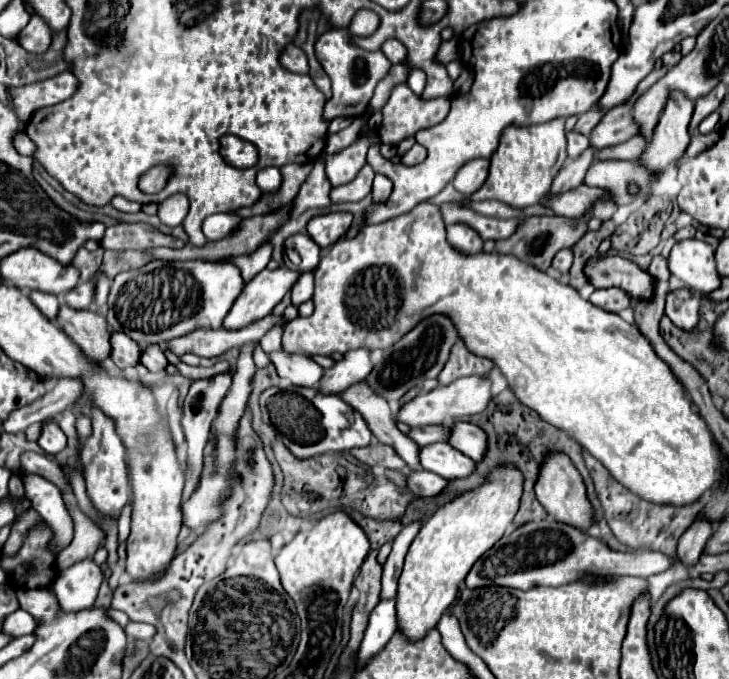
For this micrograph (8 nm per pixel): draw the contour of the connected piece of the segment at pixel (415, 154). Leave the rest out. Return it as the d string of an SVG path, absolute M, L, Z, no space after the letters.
M414 144L400 160L402 160L402 164L412 166L412 164L420 164L424 158L426 158L426 148L420 144Z

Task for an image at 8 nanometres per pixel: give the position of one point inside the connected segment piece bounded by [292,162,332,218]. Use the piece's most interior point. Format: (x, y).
(315, 191)

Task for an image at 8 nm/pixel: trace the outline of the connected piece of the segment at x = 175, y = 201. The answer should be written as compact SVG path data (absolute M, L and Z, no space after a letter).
M174 194L158 204L158 218L162 220L162 224L170 228L182 226L186 214L188 214L188 198L184 194Z

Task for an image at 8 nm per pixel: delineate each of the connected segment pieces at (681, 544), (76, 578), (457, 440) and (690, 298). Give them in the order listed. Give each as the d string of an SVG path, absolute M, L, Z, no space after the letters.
M696 516L694 522L684 530L684 534L678 540L678 558L682 560L684 566L690 566L700 558L710 534L712 534L712 522Z
M90 558L78 560L70 568L58 572L54 578L54 590L60 610L80 612L92 608L102 580L104 576L100 566L96 566Z
M454 422L450 426L448 444L458 452L466 454L468 458L472 458L474 462L478 462L486 452L486 434L482 434L482 430L478 430L478 426L474 424Z
M672 288L666 296L664 314L682 330L692 330L698 324L700 296L688 288Z

